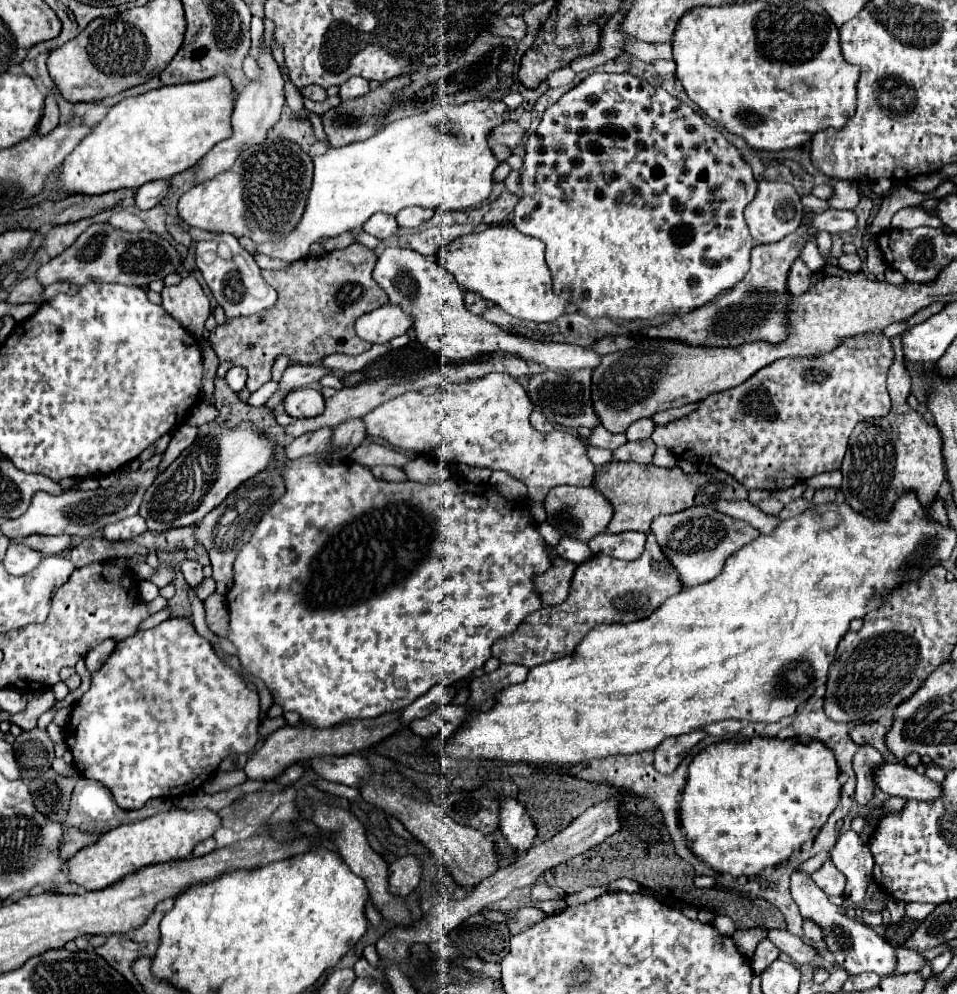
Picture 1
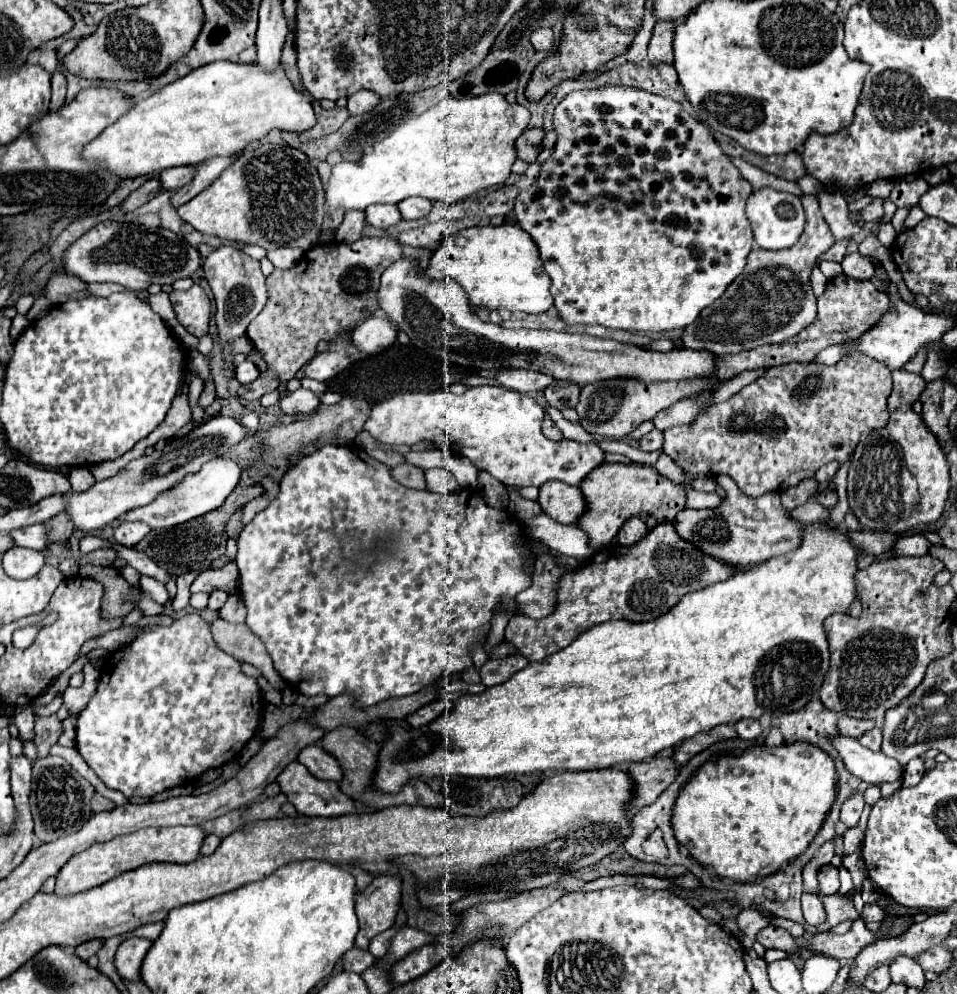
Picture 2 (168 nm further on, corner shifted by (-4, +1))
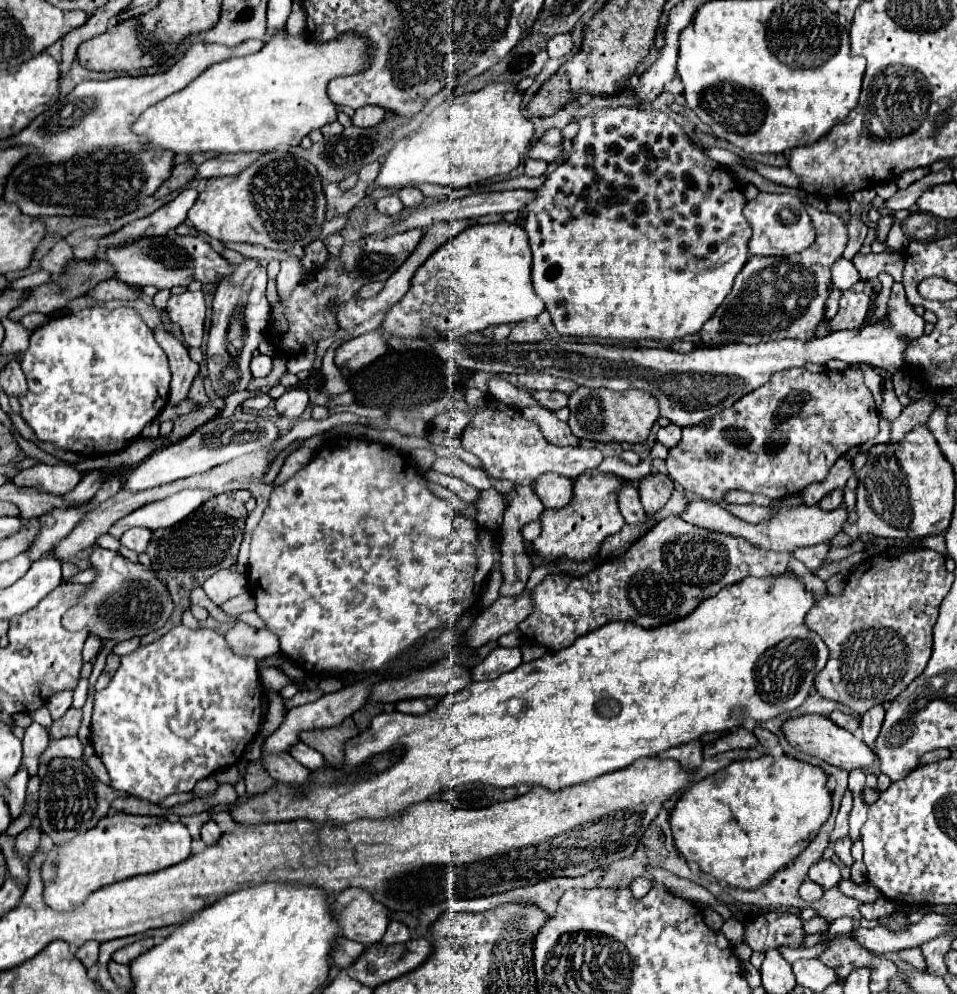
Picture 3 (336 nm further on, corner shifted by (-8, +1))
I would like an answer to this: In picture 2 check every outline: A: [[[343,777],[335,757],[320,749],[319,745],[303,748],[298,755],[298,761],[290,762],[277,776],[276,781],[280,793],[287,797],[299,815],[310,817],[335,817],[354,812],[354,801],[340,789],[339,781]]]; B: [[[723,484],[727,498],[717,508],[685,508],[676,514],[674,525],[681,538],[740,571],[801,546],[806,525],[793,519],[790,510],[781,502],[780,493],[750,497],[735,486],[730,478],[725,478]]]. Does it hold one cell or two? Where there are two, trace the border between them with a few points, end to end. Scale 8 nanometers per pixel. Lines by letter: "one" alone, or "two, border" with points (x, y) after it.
A: two, border (298, 760), (315, 777), (333, 780), (337, 783)
B: one

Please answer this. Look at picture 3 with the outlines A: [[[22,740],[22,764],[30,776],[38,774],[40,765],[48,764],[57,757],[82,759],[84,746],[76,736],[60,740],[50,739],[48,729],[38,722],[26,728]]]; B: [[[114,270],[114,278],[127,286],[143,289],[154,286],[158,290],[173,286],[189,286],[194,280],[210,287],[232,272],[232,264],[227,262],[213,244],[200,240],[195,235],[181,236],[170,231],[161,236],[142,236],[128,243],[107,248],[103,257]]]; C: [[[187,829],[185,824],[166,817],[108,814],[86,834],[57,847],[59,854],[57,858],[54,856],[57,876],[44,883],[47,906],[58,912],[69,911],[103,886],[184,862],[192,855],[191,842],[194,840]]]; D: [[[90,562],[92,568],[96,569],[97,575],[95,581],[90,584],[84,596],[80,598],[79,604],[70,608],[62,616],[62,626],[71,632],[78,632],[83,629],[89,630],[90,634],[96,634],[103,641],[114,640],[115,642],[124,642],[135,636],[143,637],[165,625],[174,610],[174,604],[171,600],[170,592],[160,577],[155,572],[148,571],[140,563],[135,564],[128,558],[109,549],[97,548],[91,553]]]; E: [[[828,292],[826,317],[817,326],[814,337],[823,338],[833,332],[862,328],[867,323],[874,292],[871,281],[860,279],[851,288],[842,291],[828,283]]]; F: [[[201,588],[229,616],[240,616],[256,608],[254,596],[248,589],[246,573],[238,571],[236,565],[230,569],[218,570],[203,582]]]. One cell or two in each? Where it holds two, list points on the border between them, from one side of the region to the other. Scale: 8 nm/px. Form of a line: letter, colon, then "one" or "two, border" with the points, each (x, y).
A: two, border (50, 739), (46, 748), (37, 759), (39, 765)
B: one
C: one
D: one
E: two, border (841, 291), (837, 311), (826, 317)
F: two, border (248, 590), (227, 598), (219, 605)

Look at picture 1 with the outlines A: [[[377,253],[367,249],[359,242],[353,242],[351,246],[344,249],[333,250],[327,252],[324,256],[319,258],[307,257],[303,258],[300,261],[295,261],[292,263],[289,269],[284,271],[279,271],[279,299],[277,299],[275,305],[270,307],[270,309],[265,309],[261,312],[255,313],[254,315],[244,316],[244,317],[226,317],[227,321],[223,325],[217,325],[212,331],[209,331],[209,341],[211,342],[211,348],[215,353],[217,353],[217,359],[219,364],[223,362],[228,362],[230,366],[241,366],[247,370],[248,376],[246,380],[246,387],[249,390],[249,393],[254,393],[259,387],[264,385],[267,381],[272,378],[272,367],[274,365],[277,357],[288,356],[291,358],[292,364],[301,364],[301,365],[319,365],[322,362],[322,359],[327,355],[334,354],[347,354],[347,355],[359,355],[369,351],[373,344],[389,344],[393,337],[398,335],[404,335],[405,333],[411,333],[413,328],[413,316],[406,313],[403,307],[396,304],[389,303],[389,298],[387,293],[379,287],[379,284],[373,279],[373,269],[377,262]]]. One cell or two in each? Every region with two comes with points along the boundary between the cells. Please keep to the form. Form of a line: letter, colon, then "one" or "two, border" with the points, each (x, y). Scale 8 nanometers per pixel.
A: two, border (388, 303), (363, 314), (354, 323), (354, 331), (364, 340), (374, 343)

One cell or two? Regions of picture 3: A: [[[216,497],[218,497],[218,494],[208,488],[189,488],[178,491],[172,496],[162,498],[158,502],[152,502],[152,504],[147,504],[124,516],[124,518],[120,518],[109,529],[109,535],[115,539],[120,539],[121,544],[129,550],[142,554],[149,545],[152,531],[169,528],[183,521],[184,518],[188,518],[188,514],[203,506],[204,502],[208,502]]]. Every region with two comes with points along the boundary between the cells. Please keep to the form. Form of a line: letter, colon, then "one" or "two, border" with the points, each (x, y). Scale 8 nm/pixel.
A: two, border (152, 530), (142, 526), (130, 527), (120, 538)

